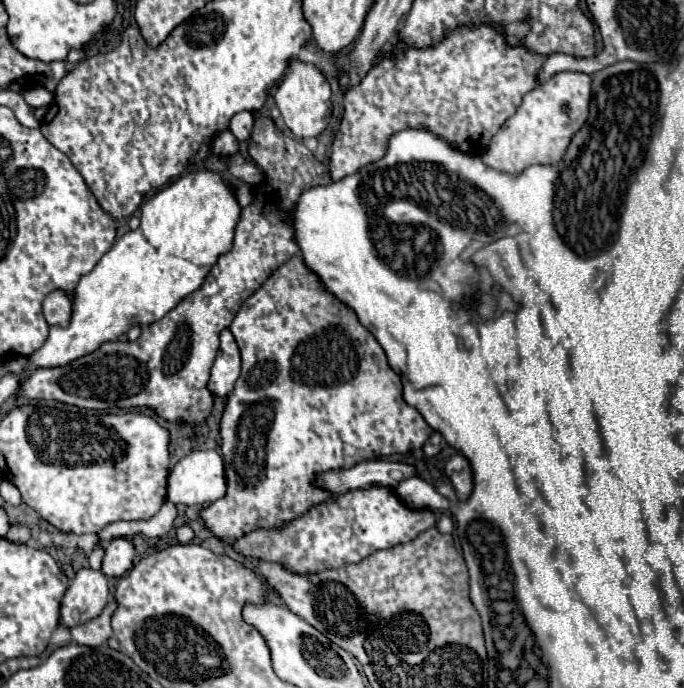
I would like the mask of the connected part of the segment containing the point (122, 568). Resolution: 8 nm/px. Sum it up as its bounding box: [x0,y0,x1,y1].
[101,537,135,577]

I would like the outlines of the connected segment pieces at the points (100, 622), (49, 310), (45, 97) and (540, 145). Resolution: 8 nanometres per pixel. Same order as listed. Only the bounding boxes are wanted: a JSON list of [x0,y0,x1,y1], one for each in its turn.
[[71,601,115,647],[43,289,71,325],[23,87,53,109],[483,73,591,173]]

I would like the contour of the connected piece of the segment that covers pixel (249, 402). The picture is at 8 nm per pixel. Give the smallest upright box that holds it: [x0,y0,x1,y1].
[201,255,433,543]

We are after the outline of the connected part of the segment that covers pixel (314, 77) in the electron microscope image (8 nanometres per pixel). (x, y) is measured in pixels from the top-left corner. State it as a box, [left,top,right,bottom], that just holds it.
[275,59,331,139]

